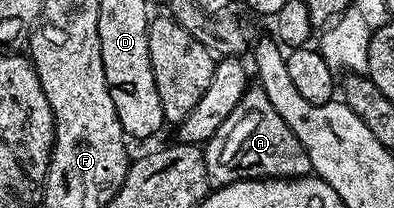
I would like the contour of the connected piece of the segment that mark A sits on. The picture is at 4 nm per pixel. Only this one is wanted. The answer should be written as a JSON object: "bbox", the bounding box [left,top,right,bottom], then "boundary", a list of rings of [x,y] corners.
{"bbox":[205,84,311,187],"boundary":[[[251,84],[240,103],[232,107],[228,119],[205,142],[206,174],[211,186],[221,187],[237,181],[260,181],[267,177],[304,177],[311,172],[308,151],[294,132],[280,119],[261,85]]]}

